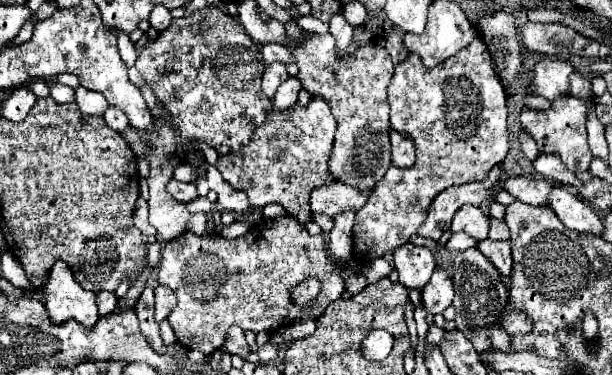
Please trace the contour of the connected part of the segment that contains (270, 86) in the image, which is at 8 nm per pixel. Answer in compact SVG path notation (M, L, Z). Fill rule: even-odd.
M276 62L276 64L266 66L266 72L264 72L264 76L262 76L262 90L264 90L264 94L272 100L274 94L276 94L276 88L278 88L286 78L288 78L286 64Z

